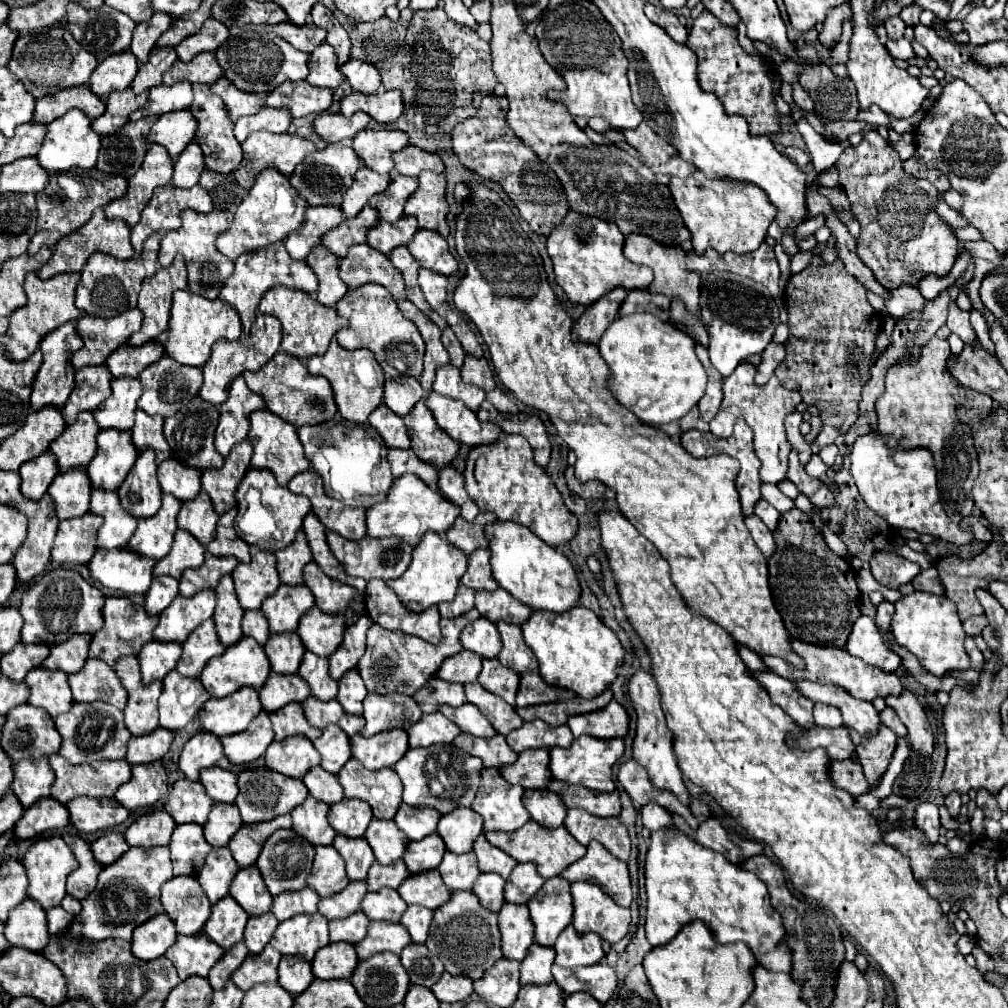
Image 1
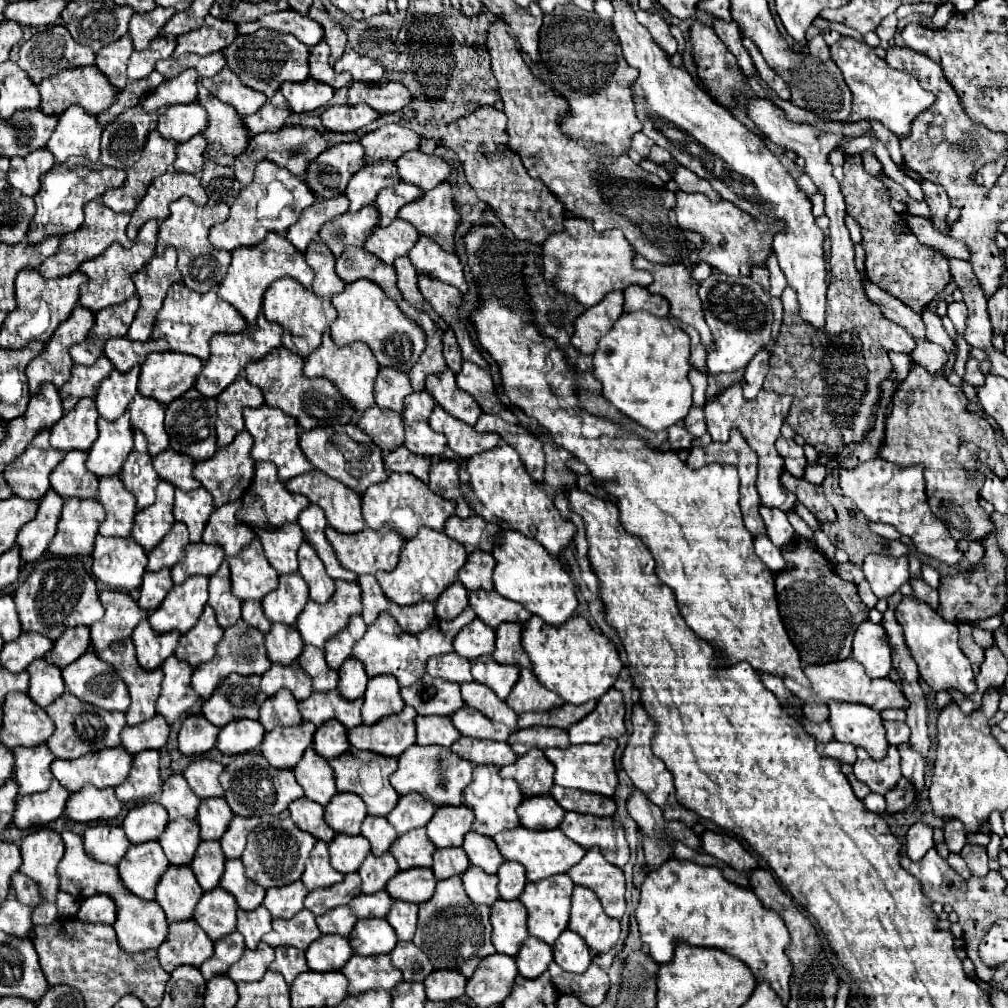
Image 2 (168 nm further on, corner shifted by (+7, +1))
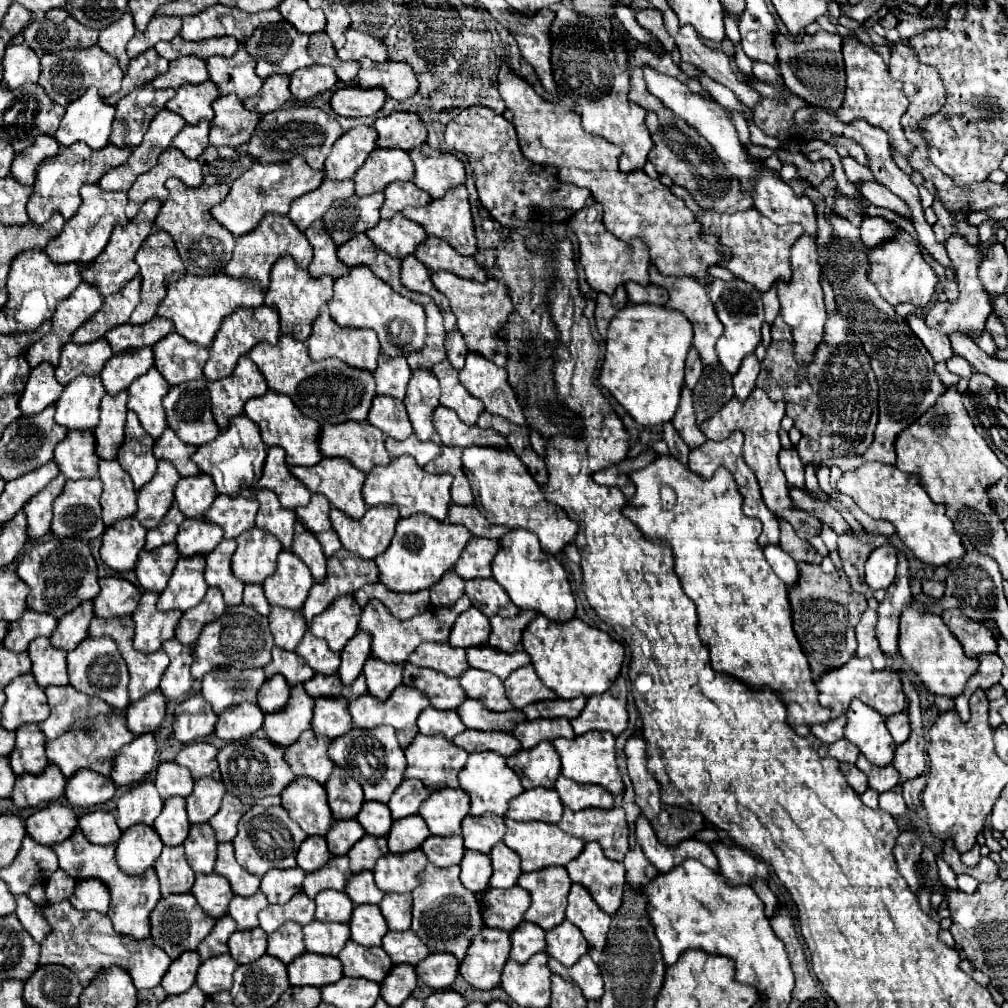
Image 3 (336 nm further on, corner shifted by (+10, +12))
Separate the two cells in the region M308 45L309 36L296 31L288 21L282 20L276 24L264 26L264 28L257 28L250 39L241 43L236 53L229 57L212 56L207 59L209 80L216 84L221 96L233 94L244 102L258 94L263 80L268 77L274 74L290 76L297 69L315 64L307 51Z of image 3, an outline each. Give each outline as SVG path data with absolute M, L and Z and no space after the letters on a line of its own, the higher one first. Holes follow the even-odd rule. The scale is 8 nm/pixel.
M282 20L276 24L255 29L255 33L247 41L241 43L253 57L257 59L256 74L265 80L274 74L286 74L288 76L297 69L310 67L315 64L308 53L309 36L299 33L288 21Z
M243 46L229 57L207 59L209 80L216 84L221 96L233 94L243 102L262 88L263 79L256 74L256 66L257 59Z

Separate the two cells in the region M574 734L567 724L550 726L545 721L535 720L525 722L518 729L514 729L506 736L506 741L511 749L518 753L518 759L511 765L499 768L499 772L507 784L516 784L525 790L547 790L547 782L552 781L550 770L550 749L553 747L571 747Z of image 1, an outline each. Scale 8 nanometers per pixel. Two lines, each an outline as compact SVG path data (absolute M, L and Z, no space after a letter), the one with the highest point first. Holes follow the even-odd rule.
M535 720L525 722L506 736L506 741L515 753L526 752L528 749L571 747L574 734L567 724L550 726L545 721Z
M528 749L518 755L515 763L499 768L499 772L507 784L516 784L525 790L547 790L547 782L553 779L549 764L549 749Z

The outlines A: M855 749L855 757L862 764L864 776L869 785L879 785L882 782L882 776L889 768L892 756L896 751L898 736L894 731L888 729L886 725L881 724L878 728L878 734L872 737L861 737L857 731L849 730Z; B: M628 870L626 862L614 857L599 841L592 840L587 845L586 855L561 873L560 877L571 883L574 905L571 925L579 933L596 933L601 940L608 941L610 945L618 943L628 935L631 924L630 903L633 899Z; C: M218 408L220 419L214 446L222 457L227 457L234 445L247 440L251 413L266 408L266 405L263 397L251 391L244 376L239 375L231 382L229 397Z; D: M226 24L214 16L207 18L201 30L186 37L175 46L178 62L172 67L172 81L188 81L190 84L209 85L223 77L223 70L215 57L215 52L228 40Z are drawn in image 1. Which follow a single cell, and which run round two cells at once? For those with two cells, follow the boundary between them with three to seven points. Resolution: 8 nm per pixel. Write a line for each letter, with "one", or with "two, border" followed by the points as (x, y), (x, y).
A: one
B: two, border (571, 884), (575, 881), (597, 884), (617, 904), (629, 908)
C: one
D: two, border (214, 52), (206, 50), (199, 52), (187, 61), (178, 61)

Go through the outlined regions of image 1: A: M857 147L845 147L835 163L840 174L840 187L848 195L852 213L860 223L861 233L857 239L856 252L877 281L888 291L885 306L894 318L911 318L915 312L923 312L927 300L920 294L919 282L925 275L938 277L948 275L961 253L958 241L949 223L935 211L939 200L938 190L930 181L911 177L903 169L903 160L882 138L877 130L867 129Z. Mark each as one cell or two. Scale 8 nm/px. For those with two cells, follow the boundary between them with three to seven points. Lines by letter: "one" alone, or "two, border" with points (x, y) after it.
A: two, border (918, 288), (902, 283), (888, 291)

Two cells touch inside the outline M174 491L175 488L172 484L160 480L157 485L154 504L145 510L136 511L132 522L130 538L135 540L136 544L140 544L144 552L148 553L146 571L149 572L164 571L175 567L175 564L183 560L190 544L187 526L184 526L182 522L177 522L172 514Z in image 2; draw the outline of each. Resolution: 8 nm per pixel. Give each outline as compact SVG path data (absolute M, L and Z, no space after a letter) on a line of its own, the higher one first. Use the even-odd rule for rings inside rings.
M160 480L154 504L135 513L130 538L140 544L146 553L158 547L176 521L172 514L174 491L172 484Z
M175 521L171 531L162 538L158 547L148 552L146 571L157 572L175 567L175 564L183 560L189 544L190 537L187 526L184 526L182 522Z

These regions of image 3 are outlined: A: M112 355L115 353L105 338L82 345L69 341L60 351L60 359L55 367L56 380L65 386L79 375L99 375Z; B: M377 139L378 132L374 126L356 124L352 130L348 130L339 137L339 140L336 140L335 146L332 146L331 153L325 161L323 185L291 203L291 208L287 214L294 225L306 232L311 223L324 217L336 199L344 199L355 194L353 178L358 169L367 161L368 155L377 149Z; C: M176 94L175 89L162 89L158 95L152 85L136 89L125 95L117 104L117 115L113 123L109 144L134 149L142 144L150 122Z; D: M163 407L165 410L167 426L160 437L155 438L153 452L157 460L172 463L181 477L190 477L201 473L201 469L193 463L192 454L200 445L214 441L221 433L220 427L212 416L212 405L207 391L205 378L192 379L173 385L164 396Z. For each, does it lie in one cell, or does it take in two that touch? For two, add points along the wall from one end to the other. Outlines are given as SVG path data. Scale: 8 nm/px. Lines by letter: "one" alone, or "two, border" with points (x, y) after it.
A: one
B: two, border (325, 178), (339, 179), (352, 179)
C: one
D: two, border (166, 426), (182, 440), (197, 447)

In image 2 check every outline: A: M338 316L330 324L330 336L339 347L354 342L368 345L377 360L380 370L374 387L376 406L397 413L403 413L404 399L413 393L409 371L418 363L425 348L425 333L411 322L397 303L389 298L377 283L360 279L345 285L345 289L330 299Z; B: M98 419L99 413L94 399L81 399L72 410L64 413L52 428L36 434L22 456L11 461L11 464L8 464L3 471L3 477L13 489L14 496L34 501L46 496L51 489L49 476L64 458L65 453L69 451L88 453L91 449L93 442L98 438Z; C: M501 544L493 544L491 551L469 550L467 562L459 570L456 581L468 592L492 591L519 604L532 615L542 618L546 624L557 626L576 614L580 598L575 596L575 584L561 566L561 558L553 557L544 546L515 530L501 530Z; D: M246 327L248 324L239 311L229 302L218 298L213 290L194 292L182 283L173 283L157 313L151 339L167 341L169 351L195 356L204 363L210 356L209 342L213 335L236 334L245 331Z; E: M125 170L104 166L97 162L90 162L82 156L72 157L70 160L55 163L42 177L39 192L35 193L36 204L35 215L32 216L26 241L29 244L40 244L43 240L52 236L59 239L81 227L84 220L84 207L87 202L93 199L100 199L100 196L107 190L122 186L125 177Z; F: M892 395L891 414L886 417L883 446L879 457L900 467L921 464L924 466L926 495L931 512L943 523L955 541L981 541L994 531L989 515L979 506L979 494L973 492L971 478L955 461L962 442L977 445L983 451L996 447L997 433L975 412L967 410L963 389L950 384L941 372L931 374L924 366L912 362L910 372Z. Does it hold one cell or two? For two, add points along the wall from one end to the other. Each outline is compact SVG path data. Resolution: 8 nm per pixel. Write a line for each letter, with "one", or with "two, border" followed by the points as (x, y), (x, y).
A: two, border (380, 367), (389, 366), (407, 373)
B: two, border (50, 429), (49, 443), (56, 450), (60, 450), (64, 454)
C: two, border (490, 551), (495, 562), (491, 573), (494, 588)
D: one
E: one
F: one

